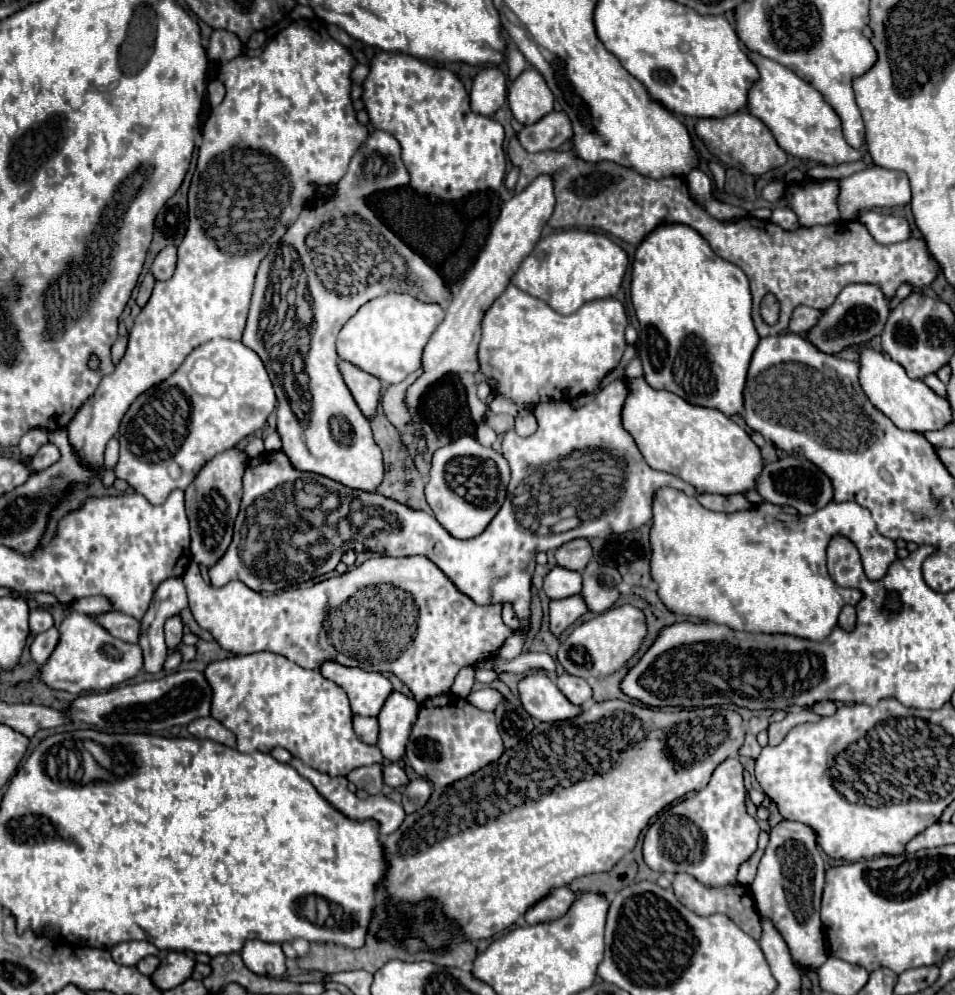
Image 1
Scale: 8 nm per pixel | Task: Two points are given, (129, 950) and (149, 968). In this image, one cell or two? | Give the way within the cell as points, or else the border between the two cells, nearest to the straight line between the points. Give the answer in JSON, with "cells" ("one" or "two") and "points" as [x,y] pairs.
{"cells":"two","points":[[136,966],[142,959],[145,959],[146,957],[152,955],[162,956]]}

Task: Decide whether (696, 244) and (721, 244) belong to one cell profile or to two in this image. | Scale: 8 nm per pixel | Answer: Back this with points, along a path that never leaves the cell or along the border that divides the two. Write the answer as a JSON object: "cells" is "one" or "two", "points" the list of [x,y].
{"cells":"two","points":[[679,223],[689,225],[692,229],[698,231],[708,241],[716,255],[719,255],[724,261],[728,261],[728,263],[737,265],[737,267]]}

